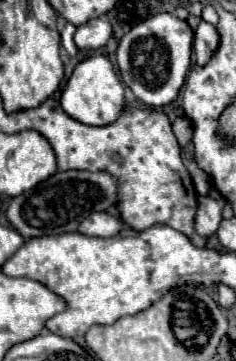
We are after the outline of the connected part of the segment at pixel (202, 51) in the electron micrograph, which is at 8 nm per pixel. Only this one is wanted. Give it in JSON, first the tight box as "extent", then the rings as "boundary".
{"extent":[194,22,220,66],"boundary":[[[200,22],[198,28],[194,30],[194,54],[196,54],[196,64],[198,66],[206,66],[210,62],[210,58],[214,56],[216,48],[220,44],[220,36],[218,30],[208,24],[208,22]]]}

